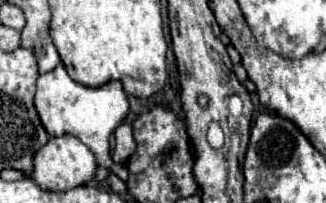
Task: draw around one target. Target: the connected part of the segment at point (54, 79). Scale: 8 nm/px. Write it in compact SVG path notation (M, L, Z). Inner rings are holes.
M60 63L54 71L44 73L36 81L36 99L34 99L36 111L40 113L40 121L44 129L48 129L48 135L60 137L64 133L70 133L78 137L88 149L92 149L96 161L112 173L118 175L124 182L128 180L128 170L123 164L114 163L110 159L110 135L114 133L114 127L122 123L122 119L128 113L128 97L122 89L122 83L112 81L102 87L90 89L70 79L64 65Z

